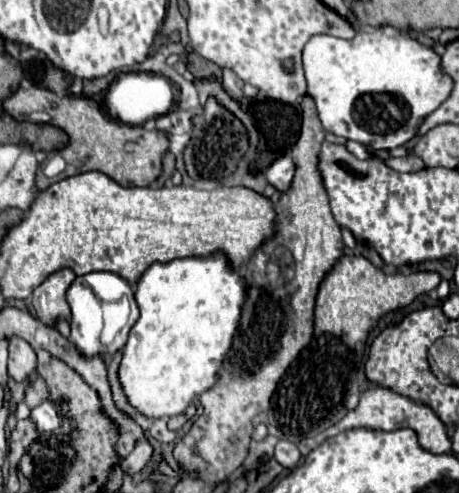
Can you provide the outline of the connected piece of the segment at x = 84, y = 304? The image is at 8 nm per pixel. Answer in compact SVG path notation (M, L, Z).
M77 276L73 280L73 284L67 290L67 302L71 306L71 336L69 340L77 346L77 350L85 356L97 356L99 352L115 352L119 348L125 346L127 342L127 334L117 334L117 338L113 340L111 346L103 346L99 336L101 336L101 328L103 328L103 314L101 314L101 300L95 296L95 292L91 290L89 284L85 284L85 276Z

